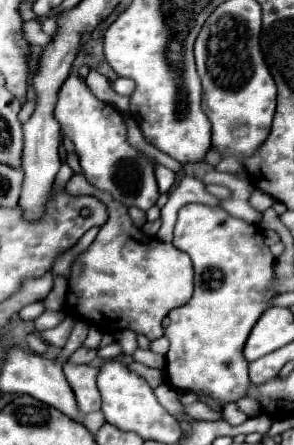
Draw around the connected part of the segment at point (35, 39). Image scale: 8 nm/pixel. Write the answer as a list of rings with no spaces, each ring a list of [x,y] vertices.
[[[23,22],[23,36],[29,44],[35,44],[35,46],[45,46],[51,42],[53,36],[47,36],[43,34],[41,30],[41,24],[39,22]]]

